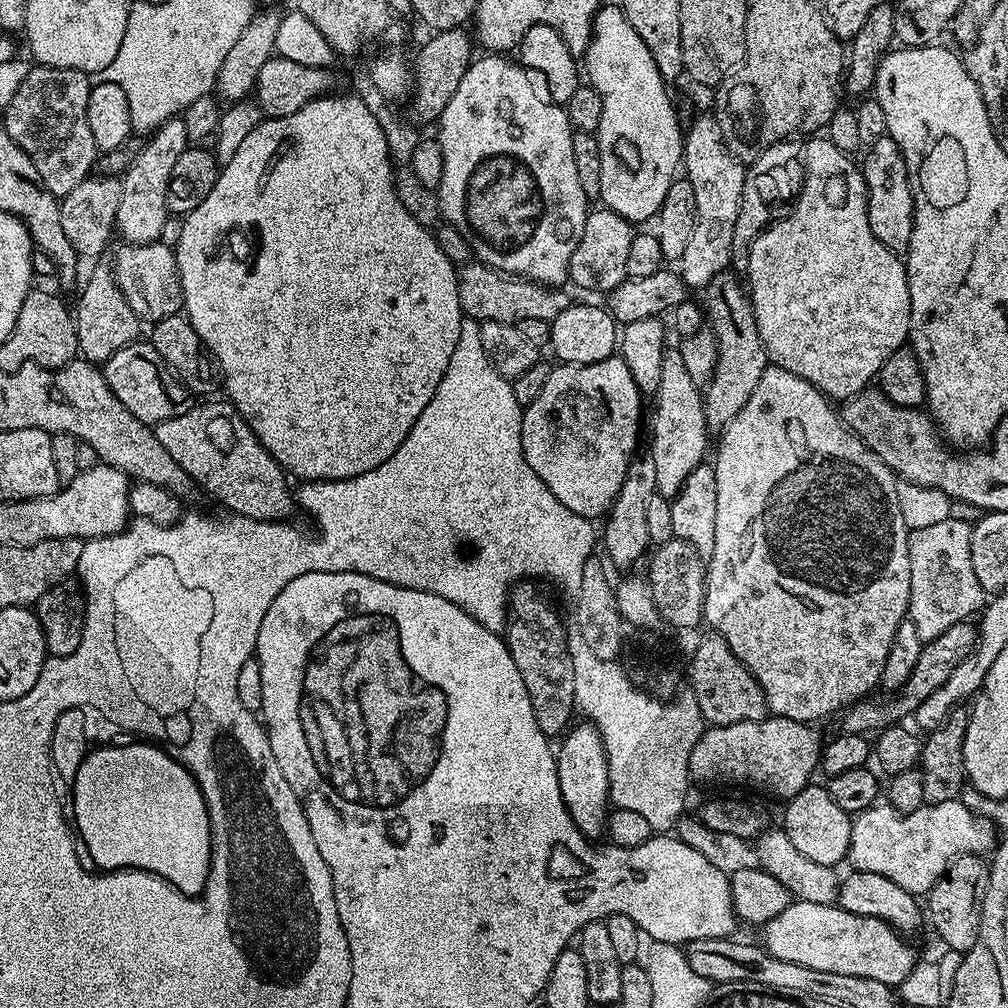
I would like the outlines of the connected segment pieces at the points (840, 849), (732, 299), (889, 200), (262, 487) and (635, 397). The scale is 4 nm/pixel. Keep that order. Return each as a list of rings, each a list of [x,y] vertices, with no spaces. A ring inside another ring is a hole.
[[[809,782],[785,804],[788,805],[784,808],[782,827],[801,854],[806,854],[806,858],[822,866],[839,865],[839,860],[843,861],[847,857],[853,817],[842,810],[842,806],[834,802],[834,798],[830,798],[827,787],[820,785],[819,788],[816,782]]]
[[[732,270],[714,274],[706,289],[706,295],[706,320],[710,328],[712,324],[713,330],[716,331],[716,369],[712,381],[703,389],[702,395],[708,427],[713,433],[719,434],[732,421],[734,414],[738,414],[738,410],[746,406],[750,394],[754,394],[754,386],[758,386],[758,378],[762,378],[762,374],[770,367],[770,361],[758,334],[752,297],[746,291],[741,277]]]
[[[885,134],[882,138],[867,145],[863,156],[862,171],[864,184],[868,188],[870,230],[874,230],[874,238],[878,238],[878,242],[886,245],[891,252],[903,253],[910,242],[912,215],[916,209],[916,203],[912,197],[912,181],[902,150],[898,148],[891,136]]]
[[[209,399],[207,402],[196,402],[186,414],[178,414],[178,418],[170,418],[166,422],[155,425],[154,431],[163,448],[192,476],[197,485],[200,484],[220,504],[225,504],[229,513],[245,516],[251,520],[287,521],[294,508],[294,492],[288,489],[290,483],[280,463],[260,444],[259,438],[252,432],[251,426],[240,416],[240,411],[227,399]]]
[[[613,354],[602,362],[553,367],[538,398],[523,409],[522,450],[526,454],[526,462],[530,462],[530,470],[534,470],[534,474],[550,486],[550,494],[554,494],[566,510],[574,510],[574,514],[582,514],[588,520],[595,521],[596,516],[603,517],[612,507],[614,498],[618,498],[618,492],[622,490],[628,467],[637,455],[640,399],[642,393],[634,382],[634,374],[630,374],[630,366],[626,366],[619,354]]]

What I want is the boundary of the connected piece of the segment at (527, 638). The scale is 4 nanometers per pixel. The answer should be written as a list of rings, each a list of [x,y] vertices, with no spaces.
[[[525,578],[513,587],[508,597],[506,643],[522,674],[522,682],[526,682],[538,730],[544,736],[556,738],[573,723],[576,712],[576,663],[568,649],[569,629],[564,628],[564,620],[556,613],[551,598],[536,584],[539,583]]]

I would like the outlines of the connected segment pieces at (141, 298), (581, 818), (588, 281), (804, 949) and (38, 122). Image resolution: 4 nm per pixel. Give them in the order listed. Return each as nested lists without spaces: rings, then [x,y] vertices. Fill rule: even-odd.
[[[163,242],[154,244],[124,244],[114,259],[116,281],[130,302],[130,310],[144,322],[155,322],[177,315],[183,309],[184,295],[176,265],[176,253]]]
[[[591,722],[578,724],[567,729],[566,735],[559,741],[560,748],[558,744],[556,752],[558,786],[562,790],[562,802],[566,802],[570,818],[574,818],[574,826],[578,826],[578,830],[582,830],[586,837],[600,838],[605,835],[610,811],[608,751],[604,748],[604,740],[600,737],[600,731],[595,724]]]
[[[593,207],[586,218],[578,250],[574,250],[574,258],[570,258],[568,280],[580,288],[589,288],[592,292],[602,292],[602,294],[611,292],[628,276],[626,257],[630,251],[633,235],[633,221],[614,214],[614,210],[609,208]]]
[[[793,899],[770,923],[763,925],[763,947],[782,962],[798,962],[810,970],[830,970],[834,974],[858,974],[899,986],[918,963],[916,952],[905,937],[885,920],[855,916],[836,904],[819,904]]]
[[[47,66],[29,67],[22,86],[18,86],[18,94],[10,98],[10,102],[3,109],[2,123],[14,138],[14,142],[34,162],[34,170],[38,170],[38,178],[58,198],[70,194],[79,183],[88,179],[90,173],[98,164],[98,149],[94,142],[94,134],[90,134],[90,122],[86,122],[86,102],[90,98],[89,73],[79,72],[73,68],[50,68]]]

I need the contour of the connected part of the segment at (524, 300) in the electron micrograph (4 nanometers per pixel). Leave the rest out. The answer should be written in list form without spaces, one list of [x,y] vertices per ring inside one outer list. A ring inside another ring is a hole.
[[[469,262],[459,265],[456,273],[458,282],[458,298],[460,311],[467,319],[490,322],[506,322],[517,324],[526,318],[552,321],[566,310],[570,297],[560,286],[538,284],[534,280],[526,280],[518,276],[509,276],[479,262]]]

